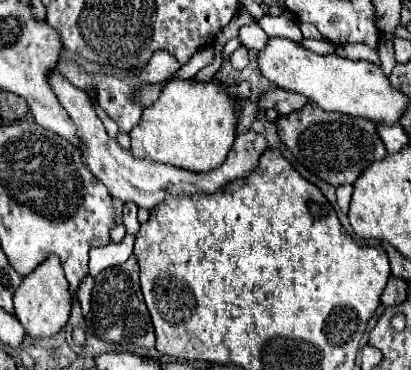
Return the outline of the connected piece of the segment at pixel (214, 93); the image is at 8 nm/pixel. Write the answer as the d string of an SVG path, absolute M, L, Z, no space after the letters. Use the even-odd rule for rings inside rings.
M172 80L162 90L160 98L144 108L138 126L130 130L132 138L132 156L150 158L154 162L172 164L192 172L208 172L218 168L230 146L236 132L236 110L238 102L234 96L216 86L214 80L198 84L192 80Z

